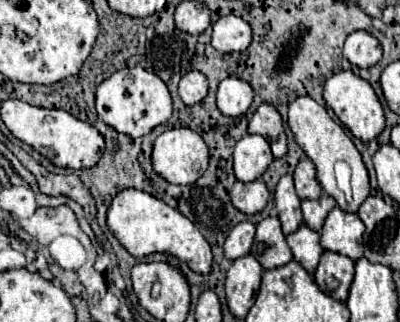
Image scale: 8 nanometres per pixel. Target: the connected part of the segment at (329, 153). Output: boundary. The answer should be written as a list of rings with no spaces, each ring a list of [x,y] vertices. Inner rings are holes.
[[[298,97],[296,101],[290,103],[290,107],[288,107],[288,125],[290,125],[290,129],[296,137],[296,143],[304,149],[304,153],[316,165],[316,177],[318,177],[320,185],[324,187],[324,191],[328,195],[332,195],[336,199],[338,207],[342,207],[344,211],[356,211],[360,207],[360,203],[370,195],[370,183],[368,183],[368,171],[366,171],[366,165],[362,161],[362,155],[354,147],[352,139],[328,115],[328,111],[322,105],[318,105],[312,97]],[[336,161],[344,161],[352,167],[352,201],[350,203],[346,201],[344,193],[336,187],[336,177],[334,177],[334,163]]]

